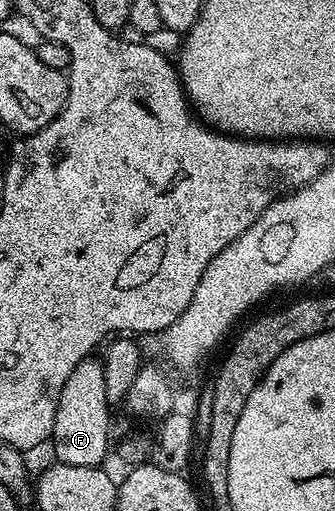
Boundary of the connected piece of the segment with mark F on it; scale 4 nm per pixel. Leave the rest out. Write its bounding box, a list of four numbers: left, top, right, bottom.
[52,359,112,467]

